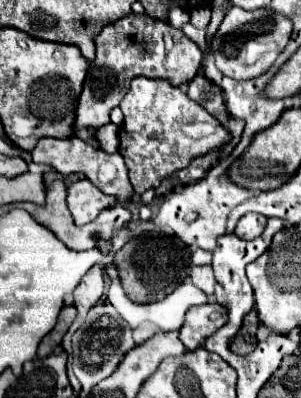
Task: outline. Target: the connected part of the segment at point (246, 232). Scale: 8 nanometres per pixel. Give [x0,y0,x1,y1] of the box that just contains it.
[234,214,266,240]

